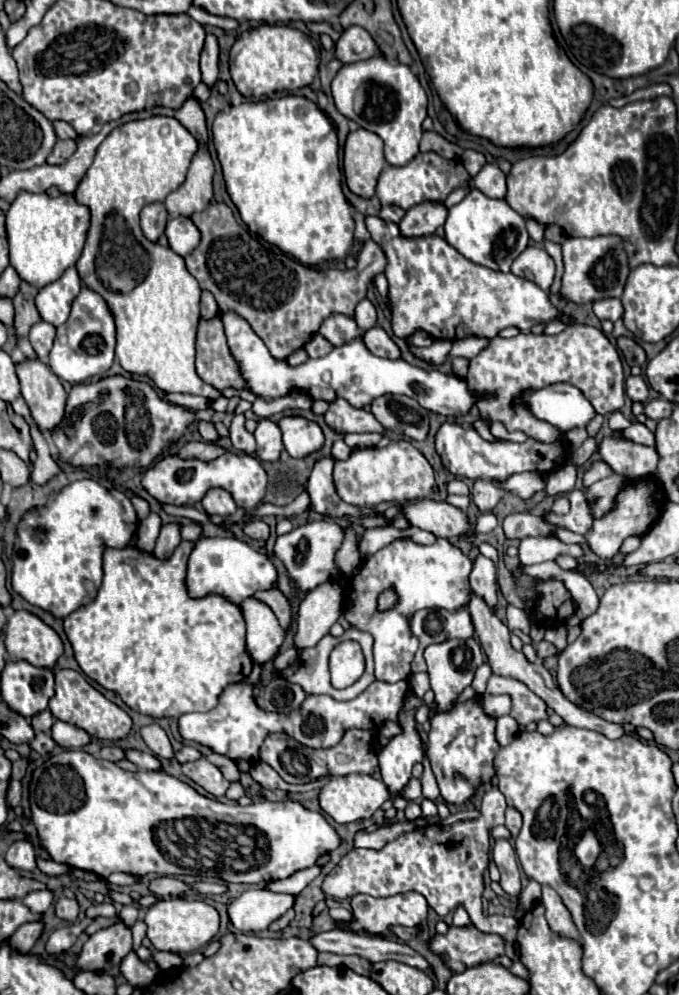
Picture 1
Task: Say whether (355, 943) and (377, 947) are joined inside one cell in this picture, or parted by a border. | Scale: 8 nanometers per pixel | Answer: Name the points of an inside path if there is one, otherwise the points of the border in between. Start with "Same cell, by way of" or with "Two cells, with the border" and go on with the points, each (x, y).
Same cell, by way of (367, 944)

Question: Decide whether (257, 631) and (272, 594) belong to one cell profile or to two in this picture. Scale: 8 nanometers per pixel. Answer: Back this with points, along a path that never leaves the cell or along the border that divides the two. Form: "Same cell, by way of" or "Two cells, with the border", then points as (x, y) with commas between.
Two cells, with the border (254, 597), (255, 599), (261, 600), (264, 604), (270, 606), (271, 611), (274, 612), (276, 618), (278, 618), (280, 626), (286, 631)

